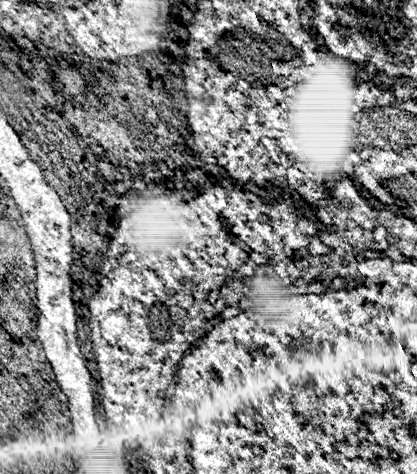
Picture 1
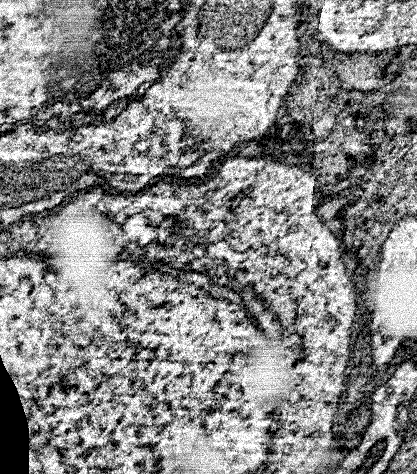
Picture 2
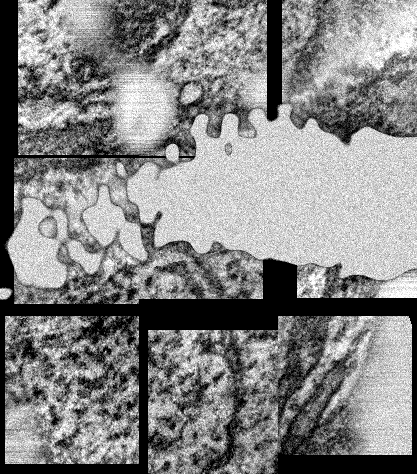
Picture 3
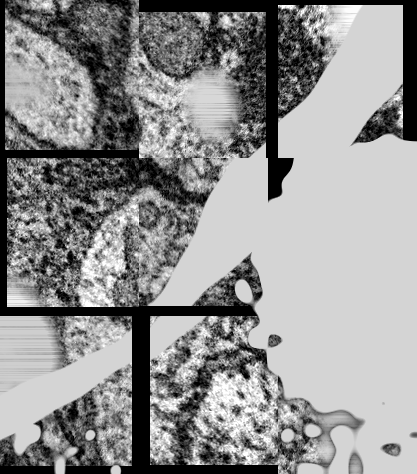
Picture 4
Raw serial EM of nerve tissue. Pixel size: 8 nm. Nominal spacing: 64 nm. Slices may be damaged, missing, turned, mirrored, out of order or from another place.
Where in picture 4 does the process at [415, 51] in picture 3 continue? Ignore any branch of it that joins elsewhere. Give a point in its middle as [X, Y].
[49, 93]

